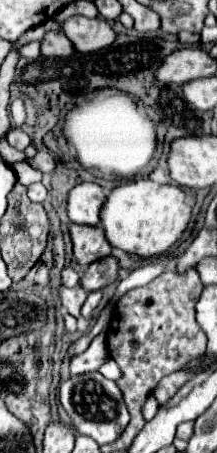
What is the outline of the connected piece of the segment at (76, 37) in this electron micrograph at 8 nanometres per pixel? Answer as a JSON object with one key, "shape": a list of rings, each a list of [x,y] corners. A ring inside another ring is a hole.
{"shape":[[[71,17],[63,23],[63,29],[79,53],[95,53],[115,41],[115,31],[103,17]]]}

